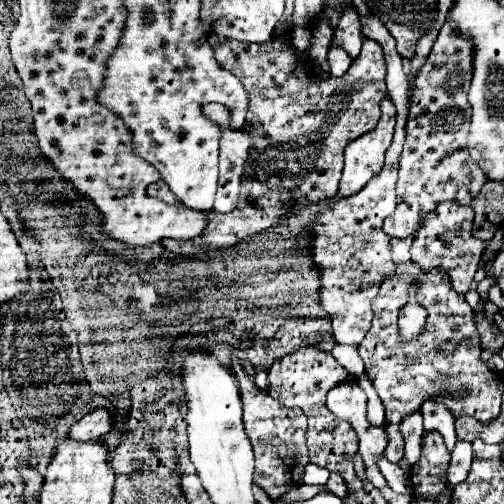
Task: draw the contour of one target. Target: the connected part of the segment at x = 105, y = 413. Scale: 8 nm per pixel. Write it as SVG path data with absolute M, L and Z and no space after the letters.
M96 409L84 415L72 425L68 437L74 441L96 441L112 429L112 413L108 409Z

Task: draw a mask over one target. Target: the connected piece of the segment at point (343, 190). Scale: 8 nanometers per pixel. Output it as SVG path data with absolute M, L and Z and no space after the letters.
M386 97L382 103L382 117L376 129L364 139L352 141L344 151L344 171L338 193L342 197L356 195L374 175L384 167L384 153L392 143L392 131L396 123L396 109Z

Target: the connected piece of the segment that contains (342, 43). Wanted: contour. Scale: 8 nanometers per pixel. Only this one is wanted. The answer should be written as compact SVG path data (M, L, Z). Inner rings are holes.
M346 11L340 17L340 23L334 33L334 43L348 53L352 61L358 59L360 49L362 49L362 33L360 33L360 23L358 15L354 11Z

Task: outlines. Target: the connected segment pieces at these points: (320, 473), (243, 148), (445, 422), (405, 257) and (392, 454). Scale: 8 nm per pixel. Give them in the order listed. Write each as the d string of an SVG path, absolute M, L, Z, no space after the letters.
M308 463L304 473L302 473L302 483L304 485L322 485L328 479L328 471L324 467L318 467L314 463Z
M228 131L220 139L220 181L224 191L216 193L214 213L230 213L238 205L240 185L244 179L244 167L254 147L252 137L246 131Z
M426 401L420 407L420 413L424 415L424 427L440 431L448 451L452 453L457 442L456 431L454 431L455 419L452 413L444 407L444 403L436 403L436 401Z
M412 236L407 237L406 239L390 239L390 245L392 245L392 260L394 263L400 264L410 260L410 249L412 243Z
M384 427L384 431L388 435L388 445L386 445L384 455L388 461L400 463L400 459L404 457L404 437L398 427Z

